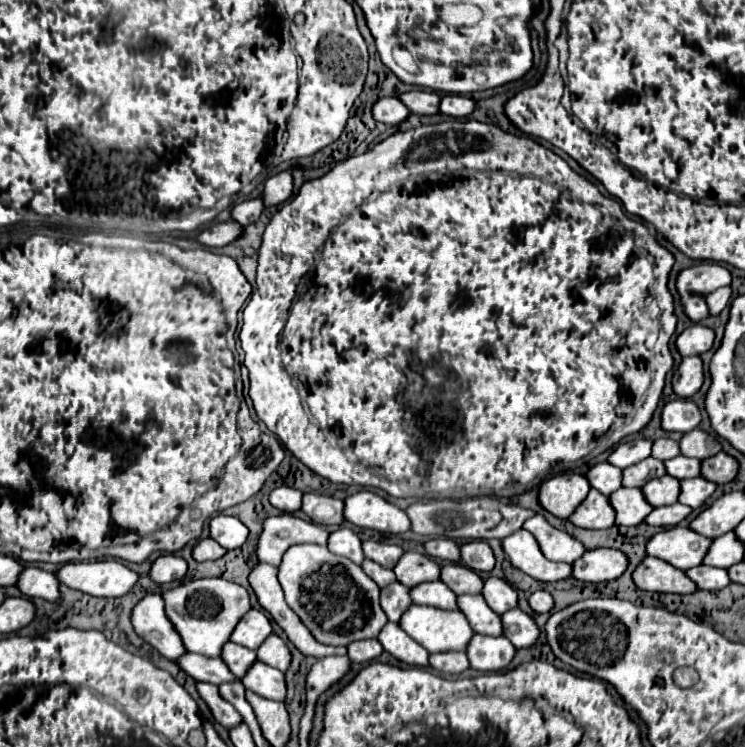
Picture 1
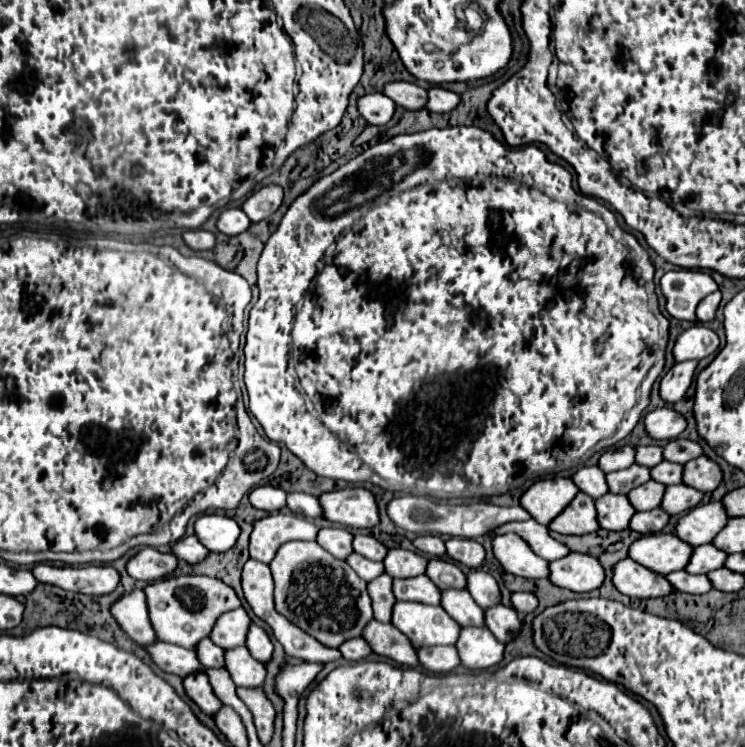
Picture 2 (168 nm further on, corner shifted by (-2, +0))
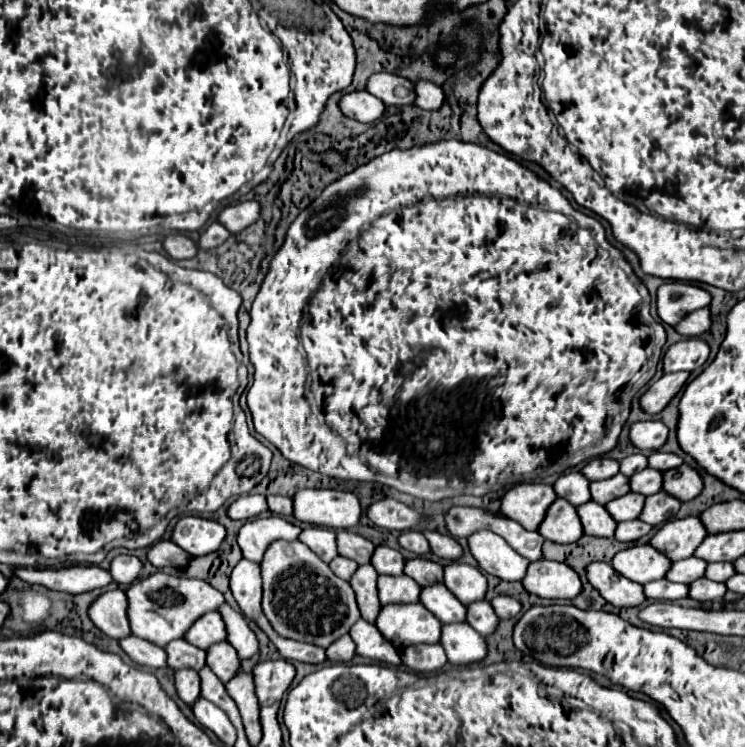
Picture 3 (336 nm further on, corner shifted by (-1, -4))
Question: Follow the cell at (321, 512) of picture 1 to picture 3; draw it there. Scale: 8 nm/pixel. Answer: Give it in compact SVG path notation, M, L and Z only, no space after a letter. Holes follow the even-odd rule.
M267 496L267 504L269 504L269 510L275 512L275 514L293 516L293 502L291 502L291 498L285 498L285 496Z

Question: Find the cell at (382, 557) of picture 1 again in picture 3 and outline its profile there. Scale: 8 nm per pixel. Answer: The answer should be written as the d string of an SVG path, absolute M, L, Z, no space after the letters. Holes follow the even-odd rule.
M339 530L337 532L337 548L339 554L345 558L355 560L357 564L369 564L371 562L371 554L375 552L375 544L355 532L347 532L347 530Z

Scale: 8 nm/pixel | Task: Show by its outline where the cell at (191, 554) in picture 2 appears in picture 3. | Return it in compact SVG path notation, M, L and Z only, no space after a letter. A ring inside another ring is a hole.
M161 540L155 546L151 546L147 558L157 568L165 568L165 566L181 568L181 566L187 566L187 562L191 560L191 554L187 554L181 546L175 546L175 542Z

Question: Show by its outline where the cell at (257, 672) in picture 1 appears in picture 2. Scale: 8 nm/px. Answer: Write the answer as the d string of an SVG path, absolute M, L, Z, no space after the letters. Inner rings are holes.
M244 646L224 650L224 668L230 672L232 682L244 688L260 688L266 676L264 664L256 662Z

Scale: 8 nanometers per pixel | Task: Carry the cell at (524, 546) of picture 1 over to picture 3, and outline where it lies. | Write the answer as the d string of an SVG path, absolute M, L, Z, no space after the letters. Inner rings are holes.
M479 530L469 536L469 548L471 554L477 558L479 566L501 580L515 582L523 580L523 574L527 574L527 558L517 554L503 538L499 538L495 532Z

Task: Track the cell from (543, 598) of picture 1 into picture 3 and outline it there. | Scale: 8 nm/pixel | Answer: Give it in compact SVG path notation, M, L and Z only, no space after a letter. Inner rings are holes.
M497 596L491 600L491 604L493 604L493 608L501 620L515 618L521 612L521 602L511 598L511 596Z

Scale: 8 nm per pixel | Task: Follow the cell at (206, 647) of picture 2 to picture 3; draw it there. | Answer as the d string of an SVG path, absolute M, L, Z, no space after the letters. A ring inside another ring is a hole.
M173 640L167 644L167 664L173 670L181 670L181 668L193 668L193 670L201 670L205 666L207 660L207 652L191 646L187 640Z

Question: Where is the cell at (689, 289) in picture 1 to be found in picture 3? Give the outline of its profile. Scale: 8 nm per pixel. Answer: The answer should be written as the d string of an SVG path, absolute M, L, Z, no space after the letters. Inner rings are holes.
M665 282L657 290L657 314L663 322L677 326L687 314L709 306L711 294L695 284Z

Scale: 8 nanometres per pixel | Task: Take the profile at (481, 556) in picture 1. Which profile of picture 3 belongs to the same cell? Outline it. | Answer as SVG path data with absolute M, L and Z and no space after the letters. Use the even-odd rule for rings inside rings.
M423 532L423 534L425 534L425 538L431 544L431 552L437 554L439 558L459 560L463 556L463 548L461 548L461 544L455 538L439 534L439 532Z

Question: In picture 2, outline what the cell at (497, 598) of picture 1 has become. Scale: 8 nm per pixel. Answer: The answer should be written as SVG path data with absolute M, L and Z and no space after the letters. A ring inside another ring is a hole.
M482 570L466 572L466 590L474 598L474 602L480 604L480 608L500 604L500 588L498 588L496 580Z

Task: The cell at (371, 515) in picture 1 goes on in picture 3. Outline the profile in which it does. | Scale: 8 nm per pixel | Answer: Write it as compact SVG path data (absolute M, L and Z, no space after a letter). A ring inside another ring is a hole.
M299 490L293 504L297 520L325 528L353 528L363 514L357 494L343 490Z

